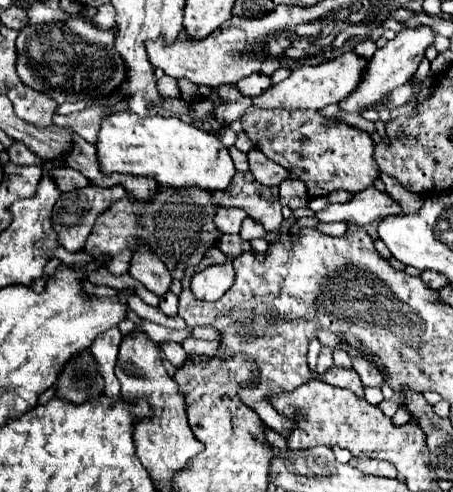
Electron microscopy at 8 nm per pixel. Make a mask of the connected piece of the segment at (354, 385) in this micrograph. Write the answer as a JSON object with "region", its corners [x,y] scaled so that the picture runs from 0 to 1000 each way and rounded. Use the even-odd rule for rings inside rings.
{"region":[[[731,748],[713,772],[731,785],[744,785],[744,789],[766,789],[775,793],[784,805],[801,805],[801,780],[792,776],[792,764],[784,760],[784,752],[757,752],[757,748]]]}

